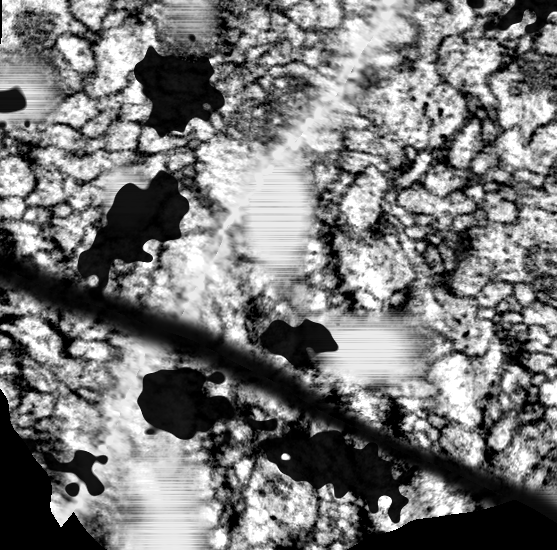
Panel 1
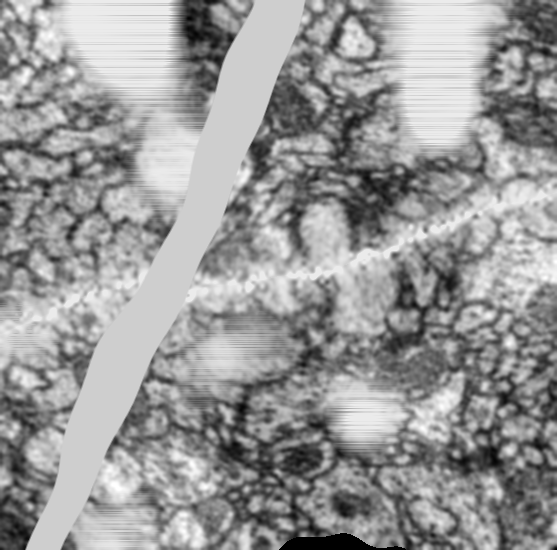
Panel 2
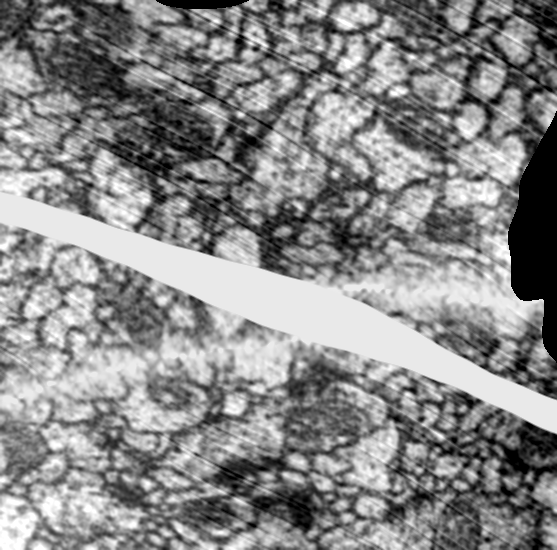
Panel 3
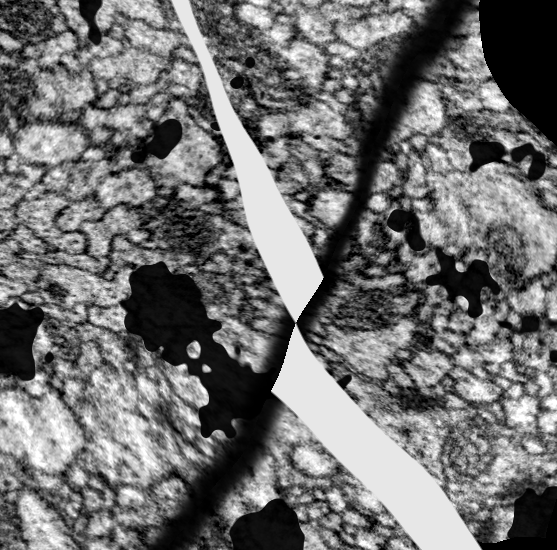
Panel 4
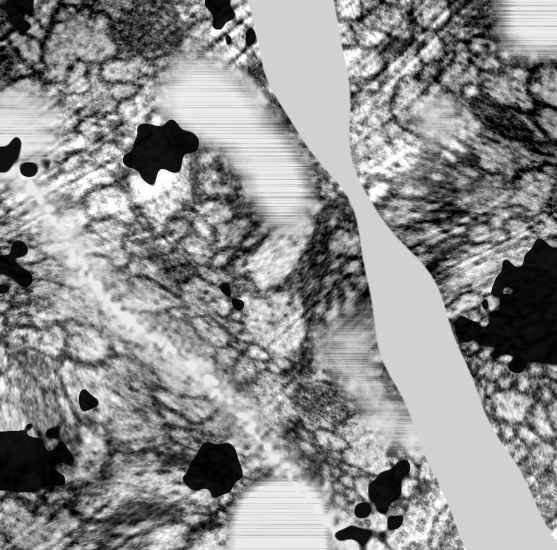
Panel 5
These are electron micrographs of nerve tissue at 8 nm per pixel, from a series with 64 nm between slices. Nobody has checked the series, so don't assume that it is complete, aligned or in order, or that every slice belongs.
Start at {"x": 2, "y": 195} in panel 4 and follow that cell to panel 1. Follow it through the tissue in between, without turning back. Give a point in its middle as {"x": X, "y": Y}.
{"x": 68, "y": 230}

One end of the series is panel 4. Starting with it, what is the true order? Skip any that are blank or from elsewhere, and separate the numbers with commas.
4, 2, 3, 5, 1

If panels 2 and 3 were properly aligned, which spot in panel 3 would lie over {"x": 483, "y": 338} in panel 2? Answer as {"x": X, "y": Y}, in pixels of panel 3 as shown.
{"x": 400, "y": 386}

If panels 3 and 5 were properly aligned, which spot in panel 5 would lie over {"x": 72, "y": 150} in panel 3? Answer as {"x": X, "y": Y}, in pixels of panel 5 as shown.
{"x": 124, "y": 116}

